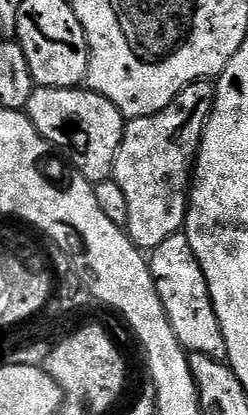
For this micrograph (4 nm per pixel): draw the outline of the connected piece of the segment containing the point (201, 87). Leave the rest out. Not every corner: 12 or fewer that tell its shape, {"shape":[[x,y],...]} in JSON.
{"shape":[[189,84],[122,129],[112,179],[125,231],[153,250],[183,231],[214,107]]}

